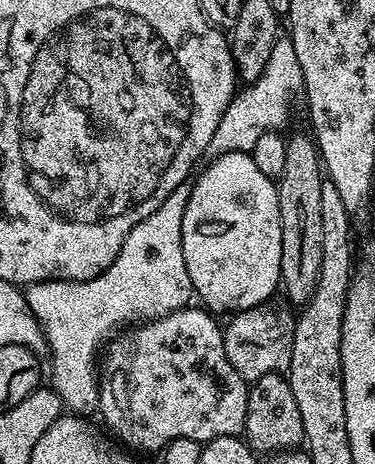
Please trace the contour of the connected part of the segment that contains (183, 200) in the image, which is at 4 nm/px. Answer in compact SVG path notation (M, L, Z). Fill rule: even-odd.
M188 184L181 185L171 191L171 195L167 195L167 199L163 199L163 203L159 203L159 207L155 207L155 211L147 215L147 219L135 223L127 239L123 239L123 247L119 255L115 255L111 267L104 269L97 277L92 277L89 281L50 279L38 281L36 285L24 286L27 307L31 307L31 315L35 315L43 331L48 356L53 356L51 387L70 414L93 415L98 412L99 375L95 370L95 360L99 355L97 344L101 340L104 342L114 332L112 329L116 325L125 327L130 323L154 321L156 317L166 317L176 309L186 308L192 302L189 300L194 300L191 275L187 275L187 263L183 263L183 211L187 211L189 191Z

